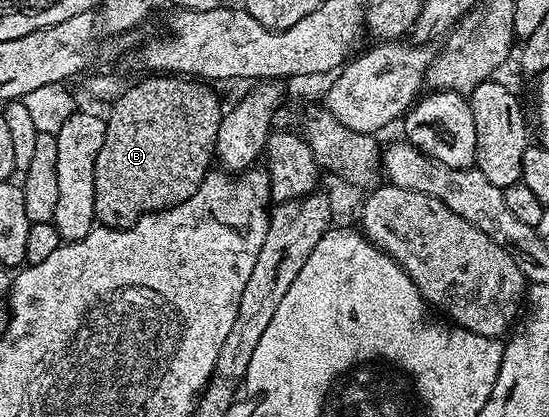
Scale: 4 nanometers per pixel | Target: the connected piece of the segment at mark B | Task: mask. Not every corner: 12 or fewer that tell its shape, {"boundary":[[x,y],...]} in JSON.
{"boundary":[[190,76],[105,115],[94,216],[121,230],[188,200],[224,106]]}

